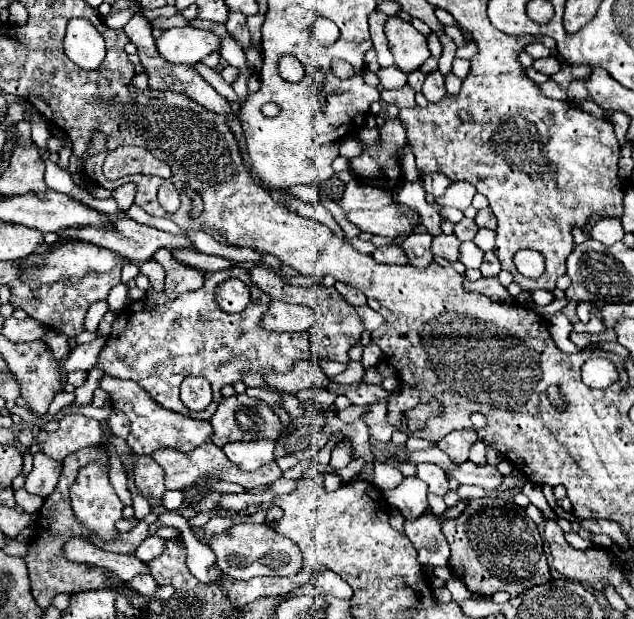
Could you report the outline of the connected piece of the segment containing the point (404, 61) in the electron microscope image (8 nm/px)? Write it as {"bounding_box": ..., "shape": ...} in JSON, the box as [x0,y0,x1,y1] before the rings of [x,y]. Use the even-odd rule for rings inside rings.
{"bounding_box":[385,17,431,73],"shape":[[[389,17],[385,23],[385,35],[389,41],[389,51],[395,57],[395,65],[403,73],[419,69],[431,57],[425,41],[427,37],[421,35],[409,21]]]}

